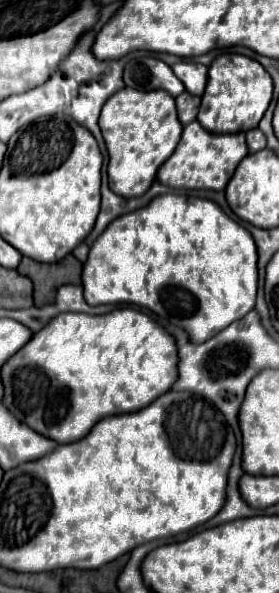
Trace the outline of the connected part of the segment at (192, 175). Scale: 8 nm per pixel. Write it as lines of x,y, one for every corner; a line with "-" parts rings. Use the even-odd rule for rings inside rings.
199,121
189,123
182,131
181,139
175,153
161,165
157,179
161,179
163,185
175,187
175,189
215,189
221,191
229,183
231,167
237,169
239,161
247,155
247,143
245,134
233,133
233,135
217,135
209,133
199,125

